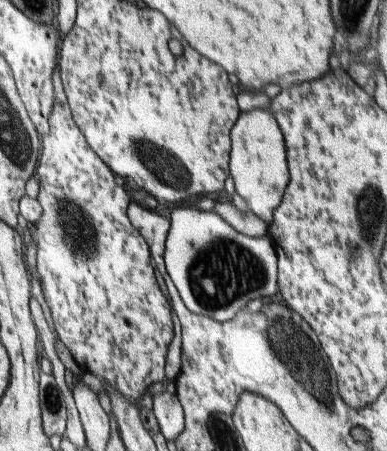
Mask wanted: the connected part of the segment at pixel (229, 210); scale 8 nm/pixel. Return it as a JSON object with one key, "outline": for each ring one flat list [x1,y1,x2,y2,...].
{"outline":[[216,203,214,211,236,231,250,235,250,237,264,237,268,235,268,223,258,219,250,209,246,213,238,211,232,203]]}

